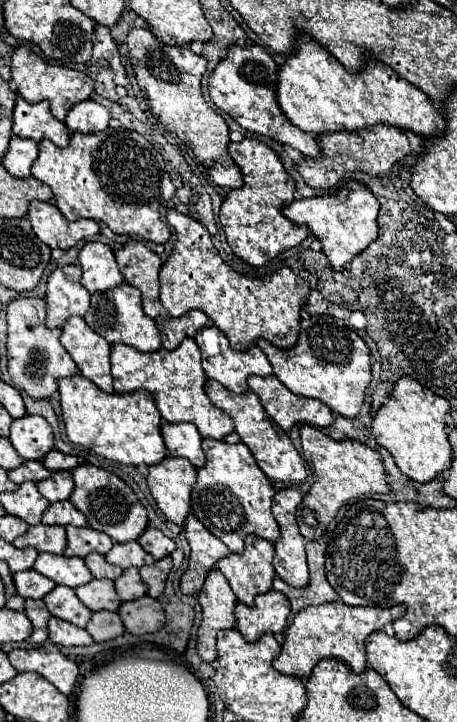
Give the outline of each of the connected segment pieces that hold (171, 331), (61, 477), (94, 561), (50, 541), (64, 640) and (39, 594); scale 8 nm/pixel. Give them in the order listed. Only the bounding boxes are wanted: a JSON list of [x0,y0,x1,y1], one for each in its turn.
[[156,310,210,350],[36,470,74,502],[86,554,122,580],[14,526,66,554],[48,616,94,646],[14,570,56,600]]

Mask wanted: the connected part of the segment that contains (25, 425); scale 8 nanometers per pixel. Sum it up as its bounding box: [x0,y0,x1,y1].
[10,416,54,460]

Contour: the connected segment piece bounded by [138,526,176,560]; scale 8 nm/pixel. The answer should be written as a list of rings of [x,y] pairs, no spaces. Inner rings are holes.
[[[152,526],[146,528],[146,532],[138,538],[138,542],[140,542],[140,546],[142,546],[148,554],[152,554],[156,560],[160,560],[160,558],[172,554],[172,550],[176,548],[174,540],[170,540],[170,538],[164,536],[158,528],[152,528]]]

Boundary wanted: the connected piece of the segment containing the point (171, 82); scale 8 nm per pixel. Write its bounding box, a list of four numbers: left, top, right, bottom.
[126,28,240,188]

